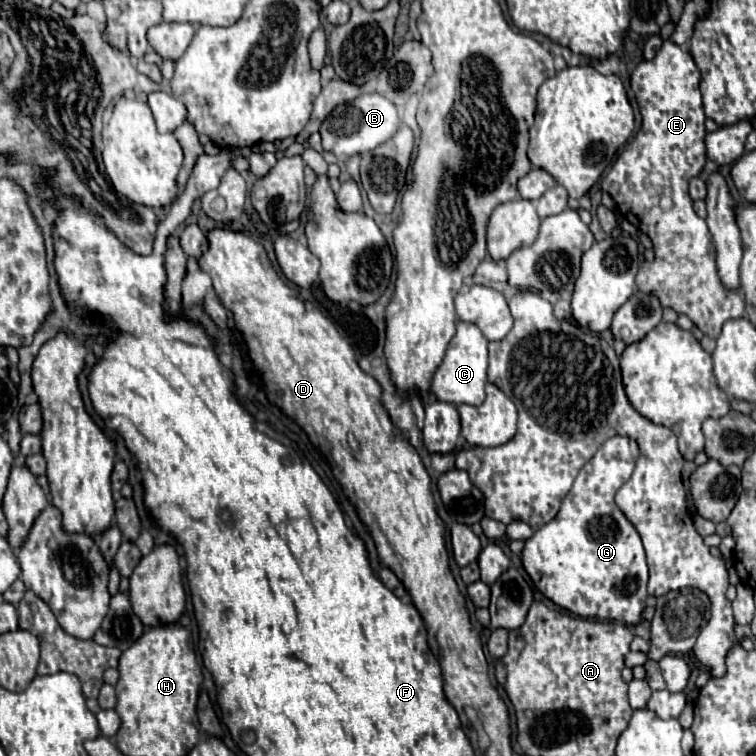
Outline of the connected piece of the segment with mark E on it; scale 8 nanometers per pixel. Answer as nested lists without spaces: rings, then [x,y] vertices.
[[[671,40],[663,42],[663,46],[657,50],[653,60],[645,60],[635,68],[635,72],[631,74],[631,90],[639,106],[643,124],[635,134],[635,138],[619,154],[611,172],[601,182],[601,188],[611,194],[621,216],[629,220],[633,226],[637,226],[643,234],[647,234],[653,242],[655,260],[641,264],[635,280],[637,288],[645,294],[657,296],[663,306],[673,308],[677,314],[689,316],[703,334],[717,340],[717,336],[721,334],[721,326],[727,320],[743,316],[745,298],[741,296],[741,292],[723,290],[723,284],[719,282],[719,276],[717,276],[711,232],[707,230],[707,222],[695,214],[687,192],[689,180],[701,174],[707,160],[707,154],[705,154],[705,136],[707,136],[705,120],[707,118],[701,104],[699,82],[701,82],[701,72],[693,62],[691,54],[681,50]]]

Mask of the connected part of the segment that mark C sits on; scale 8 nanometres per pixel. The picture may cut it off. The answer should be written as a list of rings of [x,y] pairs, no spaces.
[[[457,322],[457,334],[449,342],[445,358],[437,372],[433,374],[431,392],[437,400],[459,404],[481,406],[485,400],[485,384],[487,384],[487,340],[483,338],[481,330],[469,322]]]

